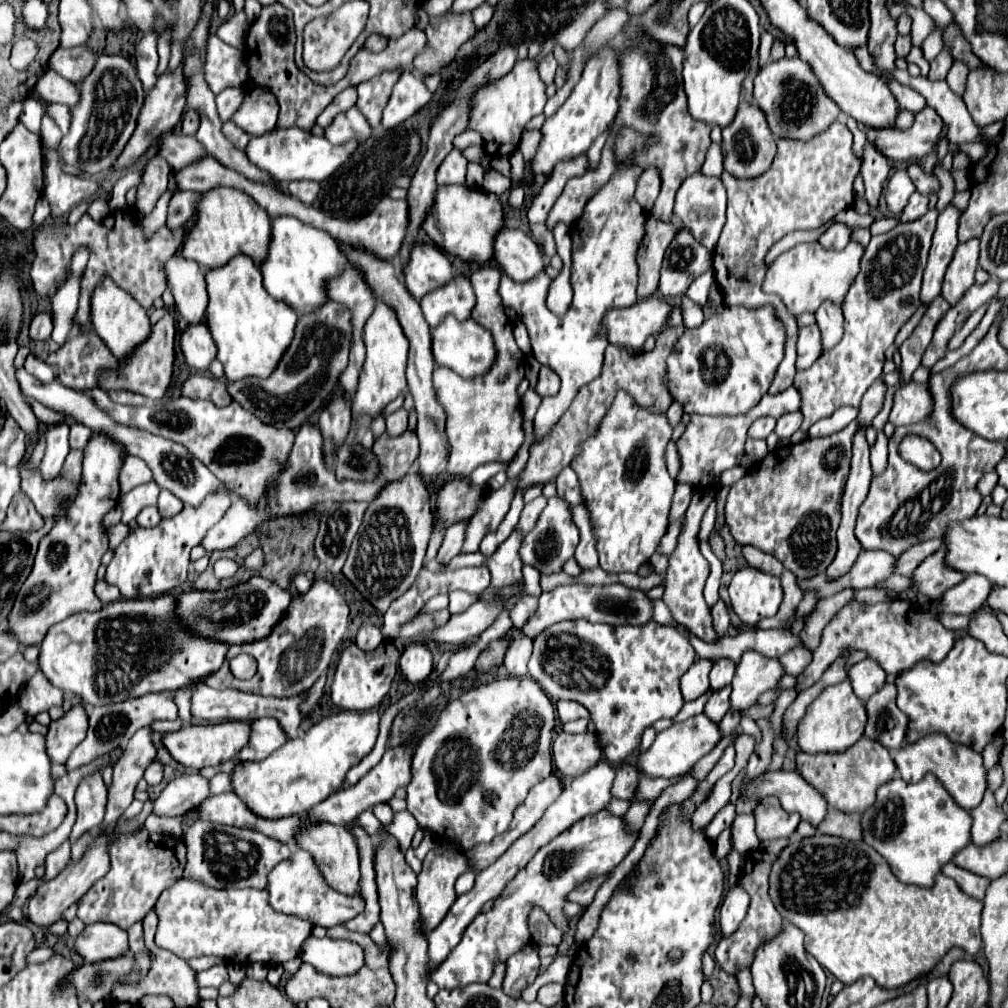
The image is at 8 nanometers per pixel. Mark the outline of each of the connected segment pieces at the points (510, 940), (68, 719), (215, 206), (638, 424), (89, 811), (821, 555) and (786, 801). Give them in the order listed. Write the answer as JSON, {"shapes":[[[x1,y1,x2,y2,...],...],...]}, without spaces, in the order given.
{"shapes":[[[606,811,584,817,574,823,566,833,554,837,548,845,544,845,532,861,518,871,514,881,506,885,506,889,498,895,494,907,486,913,480,913,464,931,462,941,456,949,450,951,446,961,442,961,430,979,440,989,456,989,468,983,486,983,490,979,490,971,494,971,494,959,506,961,510,953,522,949,522,945,530,943,528,931,528,913,532,907,542,907,554,925,562,931,568,927,568,917,562,907,566,903,566,893,578,887,586,879,594,879,598,875,610,873,632,849,636,835,626,835,622,817,614,817]],[[76,703,60,719,50,721,46,747,54,763,66,763,74,745,86,735,86,709,84,703]],[[214,189,214,193,204,193,196,215,198,219,186,233,186,243,182,249,186,259,196,261,202,271,224,267,240,253,248,255,256,267,262,265,268,255,272,221,266,211,262,211,258,205,254,205,254,201,250,201,250,197,246,197,246,193,240,189]],[[618,391,606,417,594,435,580,445,580,453,572,461,572,469,580,479,584,505,594,521,600,567,608,573,636,573,642,563,650,561,668,529,670,497,676,487,664,459,670,437,672,427,666,413,640,407,630,393]],[[90,777,90,781,82,781,76,793,78,819,70,833,70,843,76,843,86,831,90,831,92,827,104,821,106,799,108,799,108,791,102,777]],[[852,421,838,433,816,439,808,437,798,445,782,445,774,451,790,453,768,453,762,461,752,465,746,471,746,475,732,485,726,499,726,523,730,527,730,535,740,545,754,545,758,549,764,549,766,553,776,555,776,559,798,579,824,573,836,555,836,529,840,525,840,503,844,495,846,477,850,471,852,437,856,431,858,423]],[[772,771,754,779,748,789,742,787,742,797,776,795,786,811,796,811,802,821,818,827,826,817,826,799,802,779,796,771]]]}

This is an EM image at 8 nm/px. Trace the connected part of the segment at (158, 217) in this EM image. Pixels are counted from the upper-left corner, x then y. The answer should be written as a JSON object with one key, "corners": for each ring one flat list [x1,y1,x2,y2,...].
{"corners":[[172,185,168,187,162,197,160,197,156,203,154,210,144,218,143,229,146,229,146,233,152,233,154,229,162,227,166,223,166,217,168,217,168,203,172,199,172,195,176,193,178,189]]}

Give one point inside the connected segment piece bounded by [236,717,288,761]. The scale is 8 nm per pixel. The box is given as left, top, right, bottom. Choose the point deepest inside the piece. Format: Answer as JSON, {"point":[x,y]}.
{"point":[267,734]}

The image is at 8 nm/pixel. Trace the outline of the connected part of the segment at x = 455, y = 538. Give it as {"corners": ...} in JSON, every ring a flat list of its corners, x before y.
{"corners":[[460,521,458,525,454,525,454,527,450,527,450,529,446,531,444,541,442,541,442,547,438,549,438,555,436,555,436,561,438,561,440,565,446,567,448,561,460,553,462,541,464,541,464,529,466,529,466,525,468,525,466,521]]}

